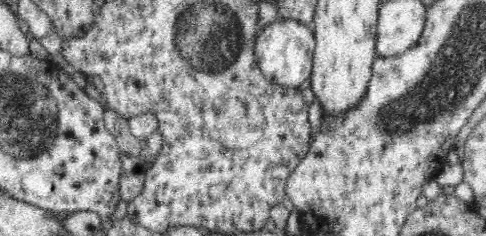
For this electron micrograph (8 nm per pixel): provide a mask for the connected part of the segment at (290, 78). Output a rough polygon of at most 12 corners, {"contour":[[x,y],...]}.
{"contour":[[278,18],[256,37],[267,79],[297,88],[311,76],[313,27]]}

